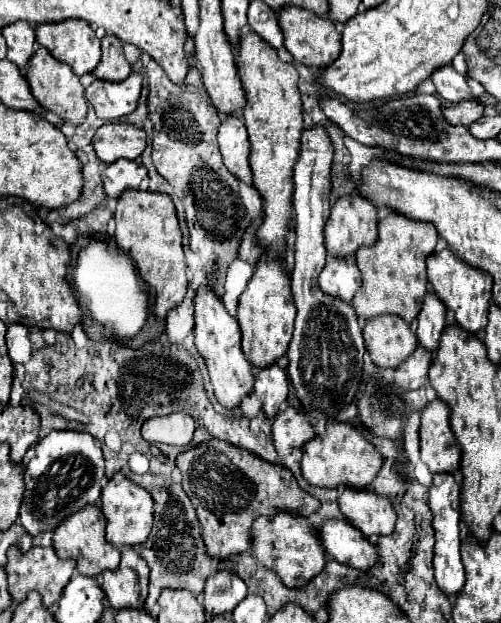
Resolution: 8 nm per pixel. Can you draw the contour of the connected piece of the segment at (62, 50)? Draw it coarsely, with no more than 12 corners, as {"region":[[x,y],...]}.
{"region":[[82,19],[42,23],[36,39],[76,75],[100,59],[100,39]]}

